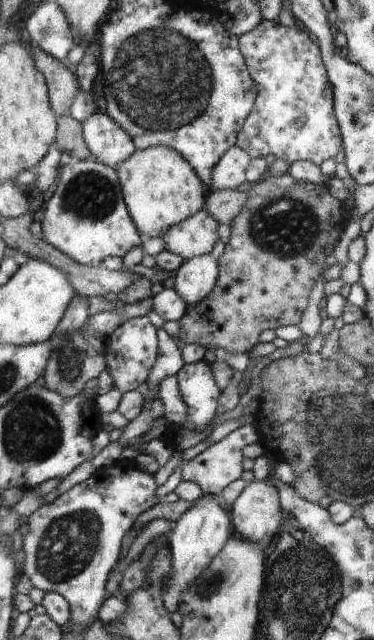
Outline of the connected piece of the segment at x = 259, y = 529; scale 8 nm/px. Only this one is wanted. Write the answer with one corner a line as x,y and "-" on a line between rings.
251,481
232,504
235,533
252,543
269,545
280,527
278,491
268,481

